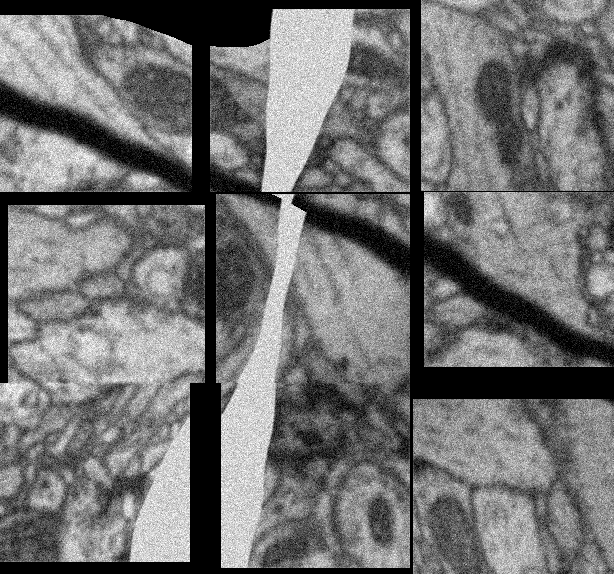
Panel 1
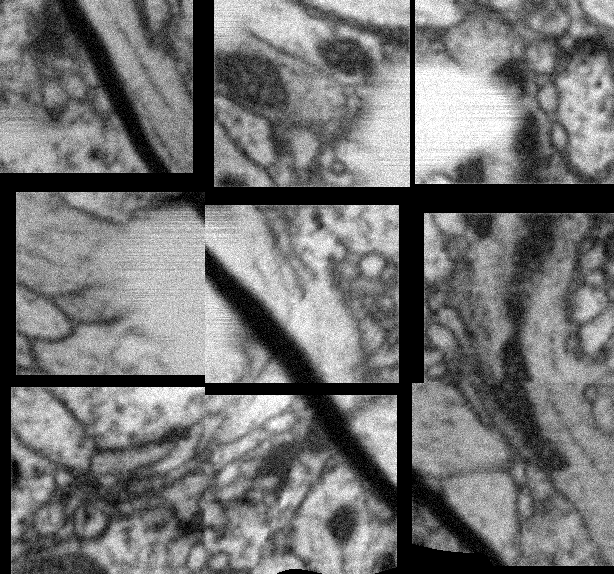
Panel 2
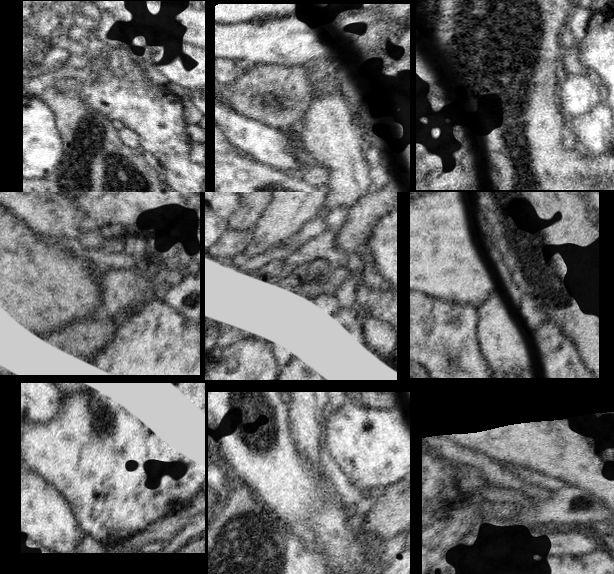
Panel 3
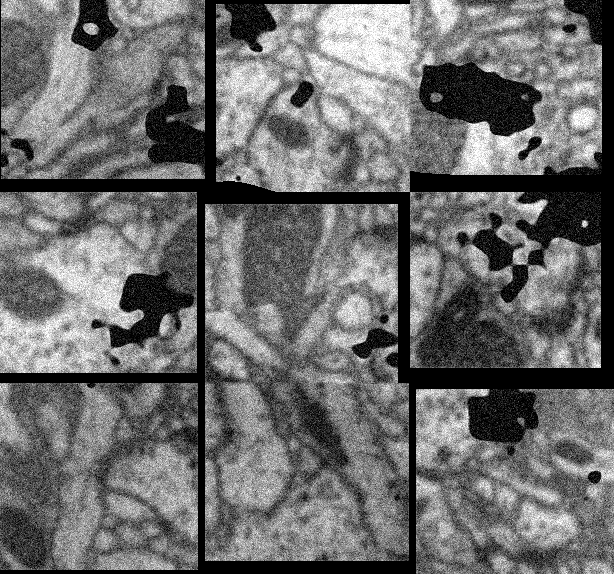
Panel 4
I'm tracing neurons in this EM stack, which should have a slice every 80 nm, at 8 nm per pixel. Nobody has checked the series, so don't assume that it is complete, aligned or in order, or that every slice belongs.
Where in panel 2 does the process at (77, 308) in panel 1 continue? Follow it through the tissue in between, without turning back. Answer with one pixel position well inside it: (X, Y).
(98, 305)

